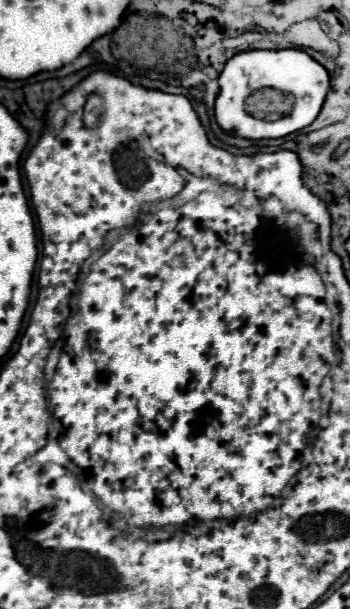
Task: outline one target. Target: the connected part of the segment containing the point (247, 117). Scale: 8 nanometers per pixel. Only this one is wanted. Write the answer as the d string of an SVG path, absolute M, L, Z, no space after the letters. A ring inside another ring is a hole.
M300 48L240 52L226 62L218 82L220 92L214 104L216 122L224 132L246 140L284 138L306 128L316 120L330 88L326 68Z

